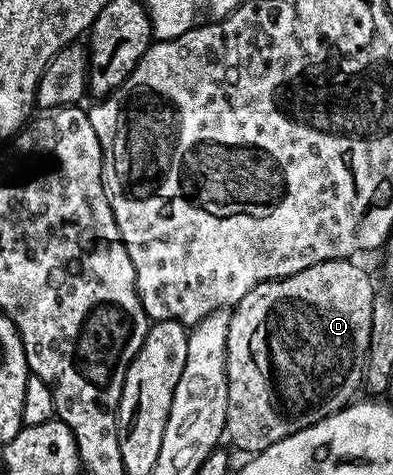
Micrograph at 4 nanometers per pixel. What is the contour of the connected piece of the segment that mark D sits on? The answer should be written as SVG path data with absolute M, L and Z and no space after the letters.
M330 259L317 265L309 265L309 269L301 269L301 273L293 273L289 277L270 279L259 283L241 301L235 304L230 312L231 320L227 330L227 429L226 438L239 451L258 453L269 449L269 445L277 445L285 437L297 433L301 429L309 429L309 425L317 425L325 417L337 413L341 408L356 398L355 390L363 387L363 371L367 367L367 350L369 349L369 329L373 318L373 297L376 284L371 284L367 271L358 267L351 259Z

